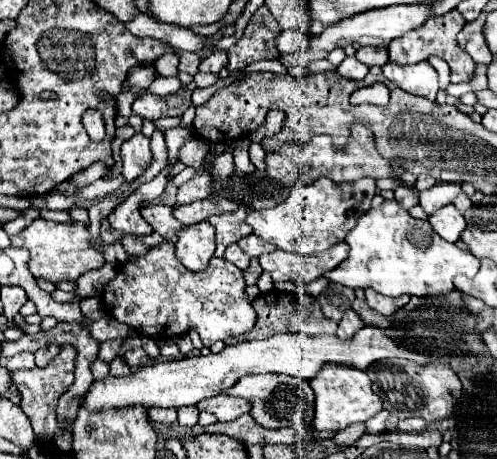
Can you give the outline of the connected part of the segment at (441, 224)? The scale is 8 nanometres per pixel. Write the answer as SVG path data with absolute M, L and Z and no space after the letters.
M447 205L435 211L433 215L429 215L429 223L435 229L435 233L439 233L445 241L451 241L451 243L455 243L461 231L465 229L465 219L453 205Z

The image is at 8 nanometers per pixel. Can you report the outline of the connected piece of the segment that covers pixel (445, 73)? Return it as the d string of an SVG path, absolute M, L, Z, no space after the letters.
M433 56L429 58L429 62L431 65L436 69L439 75L439 89L445 91L447 88L447 85L450 83L450 69L447 63L437 57Z

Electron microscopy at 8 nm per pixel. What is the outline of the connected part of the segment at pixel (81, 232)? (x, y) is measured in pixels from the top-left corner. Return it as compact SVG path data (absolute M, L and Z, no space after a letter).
M35 219L19 235L11 237L13 247L25 247L31 253L29 271L35 277L45 277L51 283L59 281L77 281L83 273L103 267L105 259L99 249L93 247L91 235L85 223L55 223L47 219Z

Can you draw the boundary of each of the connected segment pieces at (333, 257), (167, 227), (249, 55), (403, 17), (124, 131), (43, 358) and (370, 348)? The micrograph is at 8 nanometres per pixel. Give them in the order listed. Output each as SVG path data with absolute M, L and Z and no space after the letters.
M345 241L333 245L331 249L311 255L311 257L299 257L295 253L285 251L273 251L263 257L259 257L259 265L263 271L267 271L273 281L293 281L293 283L311 283L323 273L335 269L349 253L349 245Z
M169 205L143 207L141 209L141 215L153 227L155 233L161 233L171 243L177 241L177 233L179 233L179 229L183 229L183 225L173 217L173 209Z
M261 5L249 19L243 37L229 49L229 63L227 69L243 71L247 65L261 61L261 59L273 59L279 55L275 47L275 37L281 33L277 21L271 17L269 9Z
M395 5L395 7L385 7L385 9L373 9L369 13L359 13L357 17L347 17L345 21L339 21L337 25L331 25L329 29L323 29L319 35L311 37L309 49L301 53L291 53L291 55L279 55L277 61L283 63L285 67L301 67L305 69L311 61L315 59L325 59L329 51L335 47L345 47L351 43L359 45L373 45L373 47L389 47L389 43L403 33L421 27L427 19L431 17L431 5Z
M125 125L125 127L117 127L117 133L115 133L115 141L113 141L113 153L115 153L115 157L117 157L117 153L119 153L119 145L127 139L127 137L133 137L135 135L135 131L133 131L133 127L131 125Z
M49 345L47 349L39 349L35 353L35 361L37 361L37 367L45 367L49 361L53 361L57 355L59 355L59 347L57 345Z
M365 325L357 337L343 341L339 337L307 337L301 333L285 333L273 335L263 341L245 341L237 345L225 347L217 355L187 355L181 359L157 361L153 365L141 367L127 377L107 377L103 381L95 381L89 391L79 399L91 411L105 411L111 407L127 407L127 405L143 405L143 407L183 407L183 405L197 405L205 399L221 395L225 389L233 387L243 375L249 373L283 373L301 379L313 379L319 369L327 363L349 365L361 371L367 371L373 363L389 357L403 357L415 361L419 365L435 363L437 357L427 357L421 353L413 353L407 347L399 345L387 337L379 327Z

